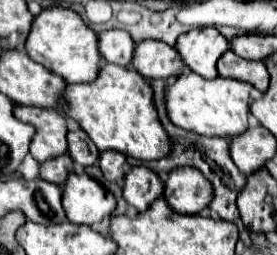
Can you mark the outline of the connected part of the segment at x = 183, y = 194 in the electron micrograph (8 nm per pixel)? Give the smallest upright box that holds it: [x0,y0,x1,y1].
[164,168,210,214]

